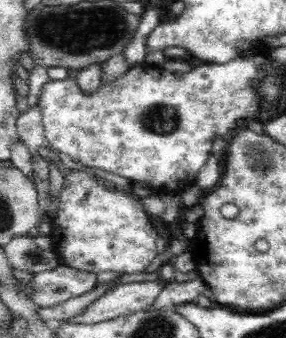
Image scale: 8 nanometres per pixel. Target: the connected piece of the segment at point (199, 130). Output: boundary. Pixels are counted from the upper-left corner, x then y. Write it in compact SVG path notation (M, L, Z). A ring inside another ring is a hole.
M239 55L239 57L224 64L197 63L190 72L184 73L181 76L176 76L175 73L169 72L163 67L140 64L130 67L111 84L103 84L93 93L85 93L83 89L79 89L76 80L67 78L63 81L55 81L50 79L47 83L43 84L41 94L38 97L44 123L44 134L50 146L66 153L77 163L82 163L87 165L87 167L97 167L97 169L103 169L103 171L111 171L111 173L116 173L121 177L127 177L132 183L141 182L147 184L151 189L160 190L163 193L179 193L185 185L193 184L197 179L199 171L207 163L211 155L212 145L217 136L226 142L232 134L232 129L240 130L247 127L249 121L257 121L260 105L258 104L258 95L254 92L254 83L258 78L258 73L267 64L268 59L264 59L262 55L253 55L252 57L242 57Z

